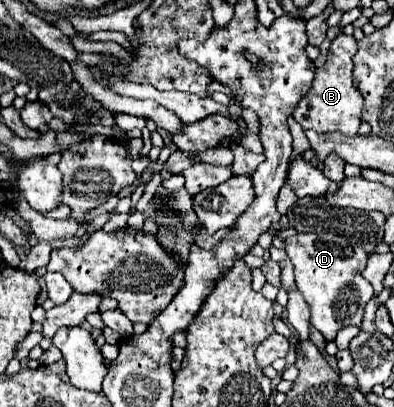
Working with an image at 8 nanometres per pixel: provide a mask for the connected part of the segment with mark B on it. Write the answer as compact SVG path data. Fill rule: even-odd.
M339 34L329 48L327 60L323 66L315 68L315 78L311 90L299 100L293 118L307 130L315 132L343 132L347 136L355 136L361 124L361 110L363 110L363 96L353 82L353 54L357 52L357 42L353 36Z

